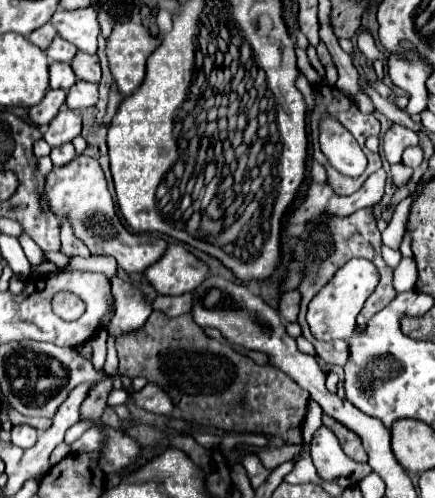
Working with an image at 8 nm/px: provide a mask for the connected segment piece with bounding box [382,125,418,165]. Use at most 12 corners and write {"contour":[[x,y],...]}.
{"contour":[[400,125],[384,135],[386,161],[400,163],[406,147],[418,145],[418,135]]}

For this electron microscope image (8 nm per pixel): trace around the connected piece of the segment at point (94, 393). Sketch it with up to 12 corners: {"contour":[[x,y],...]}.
{"contour":[[112,377],[98,381],[80,407],[82,419],[100,419]]}

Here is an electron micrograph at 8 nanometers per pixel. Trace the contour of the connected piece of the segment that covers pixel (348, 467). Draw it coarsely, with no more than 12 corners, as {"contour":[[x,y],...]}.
{"contour":[[328,427],[312,439],[318,477],[352,477],[358,463],[340,447]]}

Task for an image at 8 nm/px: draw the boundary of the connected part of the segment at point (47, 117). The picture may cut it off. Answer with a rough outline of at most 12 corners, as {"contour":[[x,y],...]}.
{"contour":[[48,89],[28,111],[34,125],[50,123],[66,101],[66,91]]}

